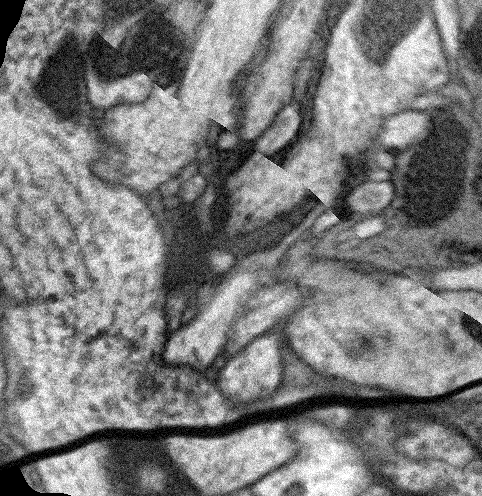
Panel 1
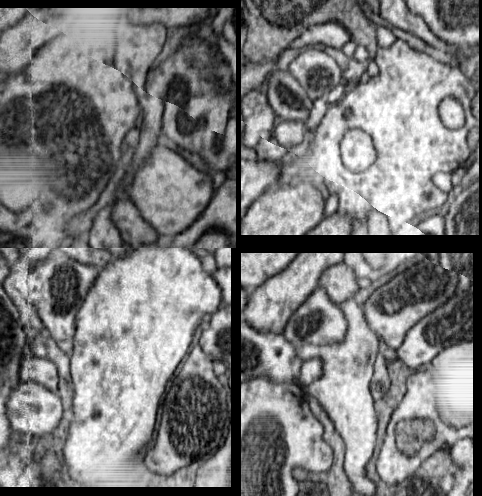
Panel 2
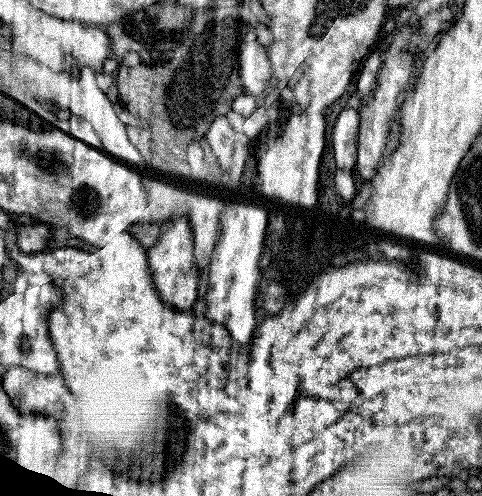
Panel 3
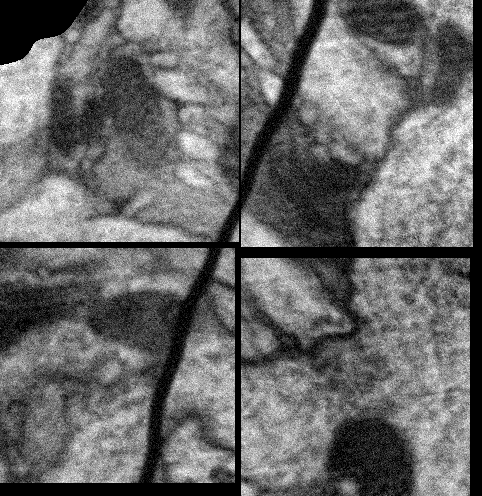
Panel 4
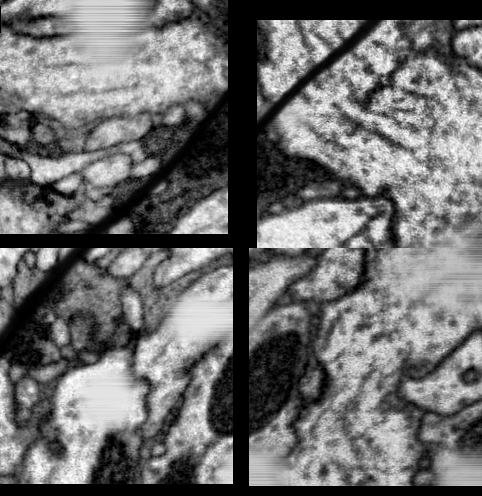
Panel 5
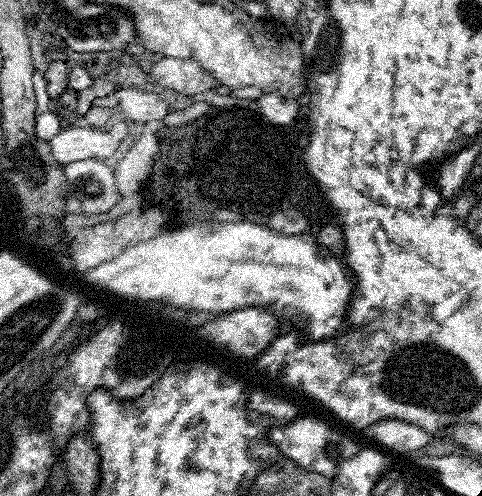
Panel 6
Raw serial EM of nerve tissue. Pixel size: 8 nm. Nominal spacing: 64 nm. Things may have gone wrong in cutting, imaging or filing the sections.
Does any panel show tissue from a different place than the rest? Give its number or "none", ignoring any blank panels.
2

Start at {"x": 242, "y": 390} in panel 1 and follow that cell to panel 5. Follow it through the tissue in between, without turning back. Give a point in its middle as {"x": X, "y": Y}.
{"x": 341, "y": 269}

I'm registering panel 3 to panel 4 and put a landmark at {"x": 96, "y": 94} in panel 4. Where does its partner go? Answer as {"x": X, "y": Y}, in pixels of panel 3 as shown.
{"x": 195, "y": 26}

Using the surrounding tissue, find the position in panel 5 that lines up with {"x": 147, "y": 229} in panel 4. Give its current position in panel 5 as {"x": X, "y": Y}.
{"x": 165, "y": 325}

